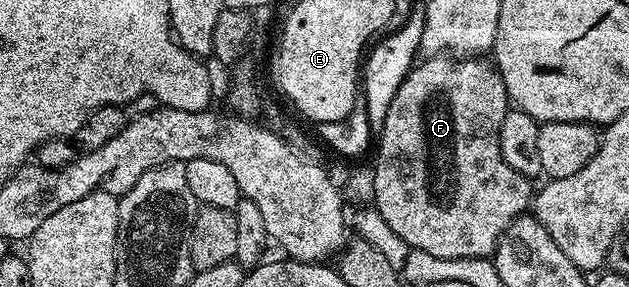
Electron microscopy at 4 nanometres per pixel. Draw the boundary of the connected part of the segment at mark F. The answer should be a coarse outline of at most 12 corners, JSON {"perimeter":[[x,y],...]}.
{"perimeter":[[425,57],[371,199],[410,249],[484,259],[530,210],[485,57]]}

